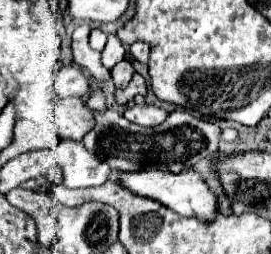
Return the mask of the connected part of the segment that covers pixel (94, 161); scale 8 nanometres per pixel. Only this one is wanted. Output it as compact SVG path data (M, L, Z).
M60 140L60 154L56 156L56 160L64 170L66 188L100 186L110 176L110 166L88 152L82 142Z

